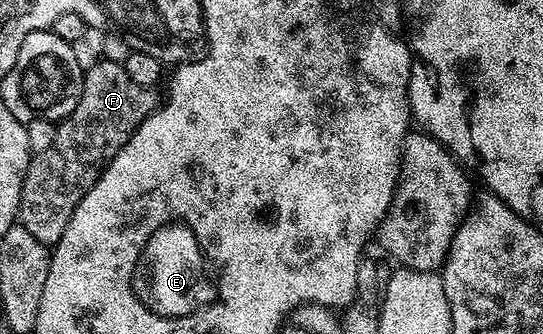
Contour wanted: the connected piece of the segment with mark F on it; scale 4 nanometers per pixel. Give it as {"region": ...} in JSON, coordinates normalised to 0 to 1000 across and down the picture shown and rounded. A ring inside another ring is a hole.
{"region":[[[180,183],[153,228],[153,275],[142,326],[101,383],[98,434],[83,458],[59,464],[39,554],[33,677],[53,686],[68,722],[88,734],[109,725],[134,626],[171,566],[186,518],[238,410],[289,326],[285,284],[263,249],[241,237],[223,189]]]}

